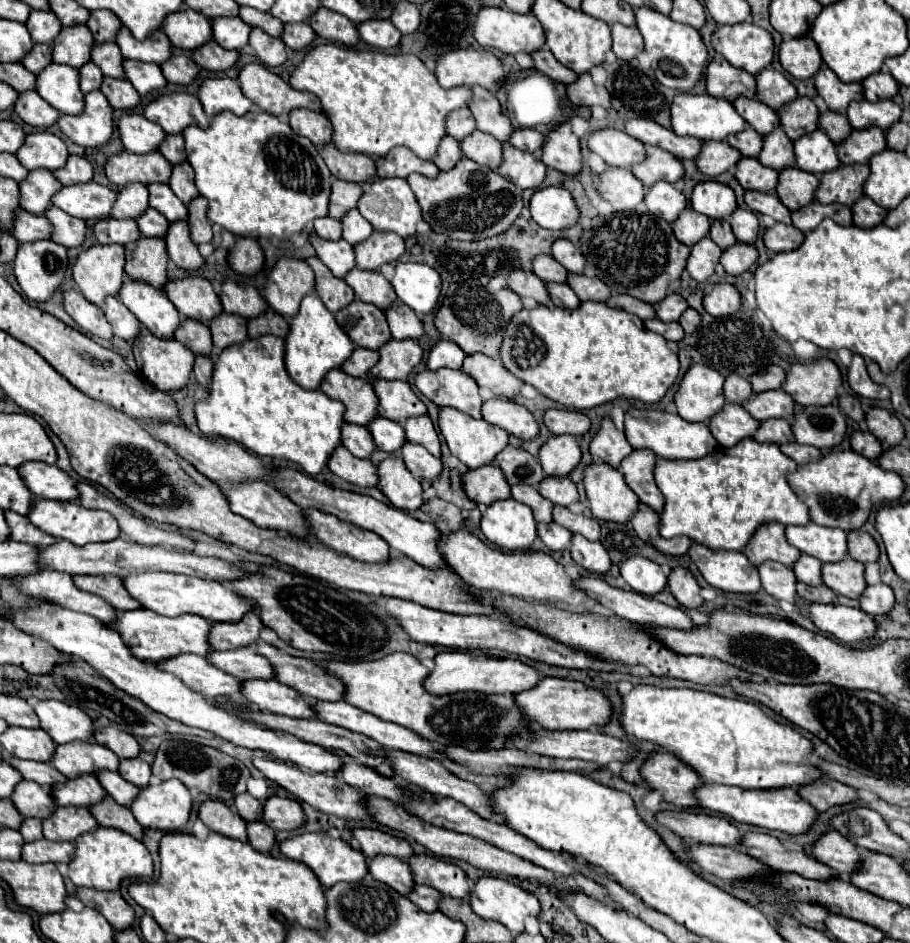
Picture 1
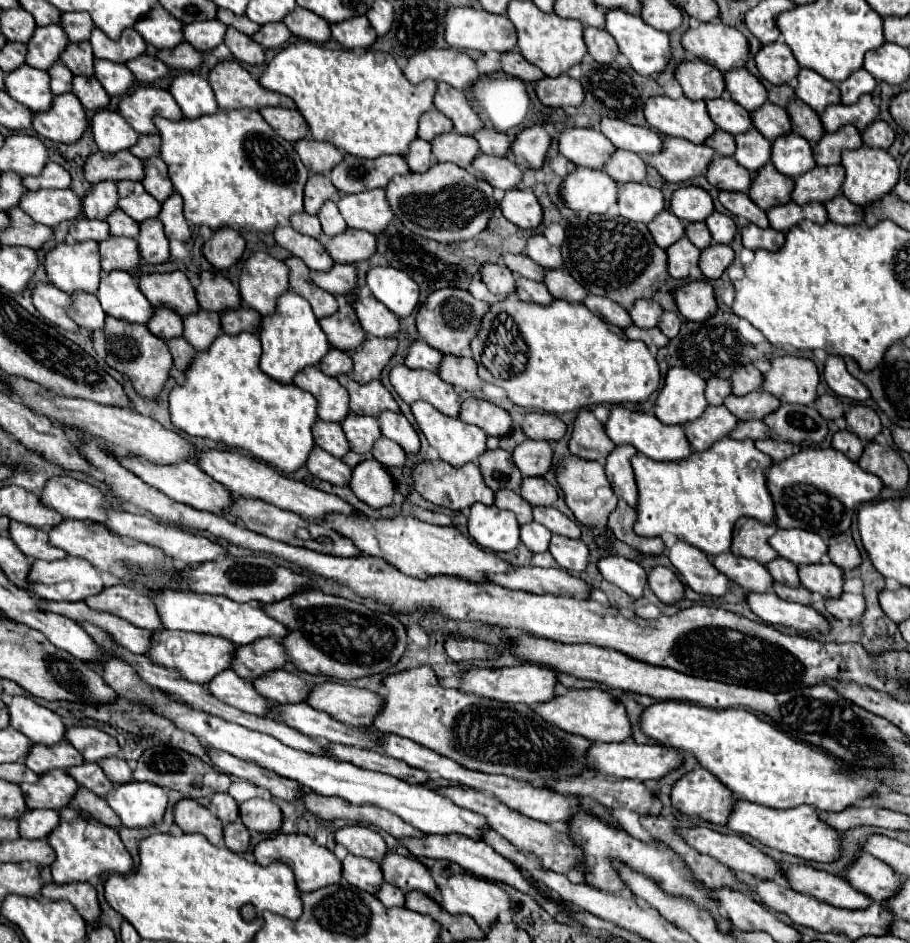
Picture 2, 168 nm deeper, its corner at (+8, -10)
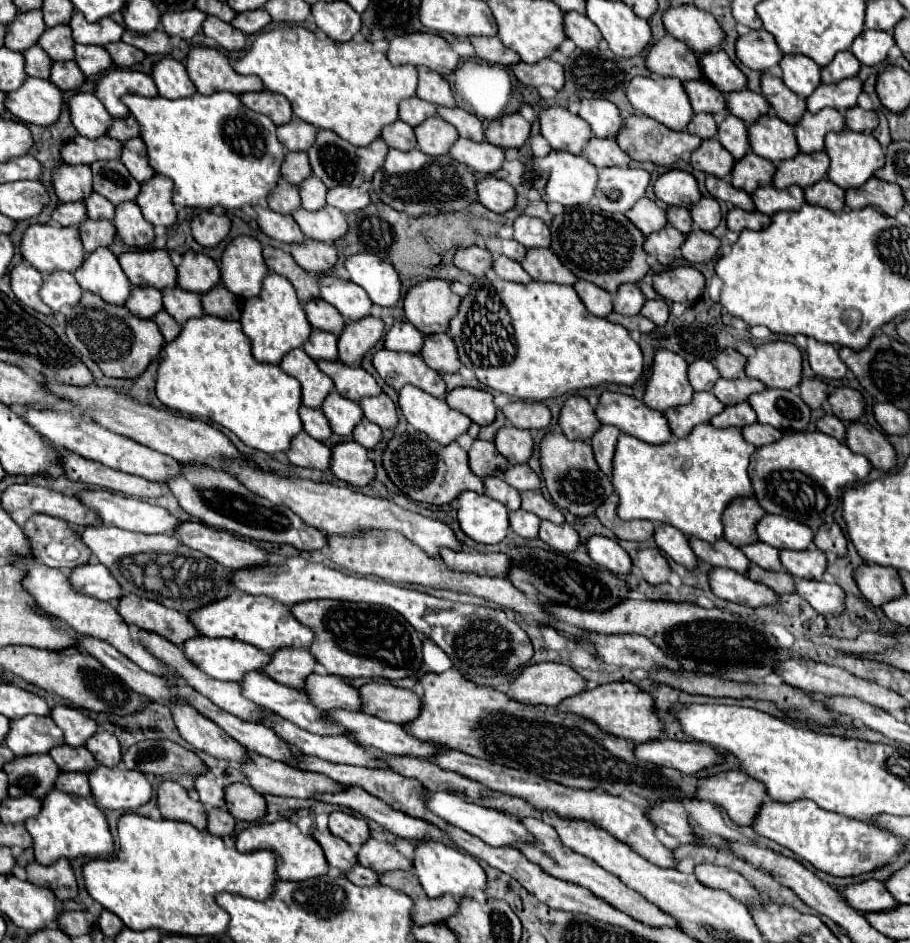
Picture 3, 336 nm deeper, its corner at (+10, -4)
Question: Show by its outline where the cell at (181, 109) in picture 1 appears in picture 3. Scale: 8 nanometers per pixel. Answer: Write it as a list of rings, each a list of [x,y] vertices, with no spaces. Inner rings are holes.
[[[110,69],[96,83],[96,97],[112,117],[128,117],[128,109],[122,103],[122,95],[136,93],[144,97],[156,97],[156,85],[150,75],[132,69]]]

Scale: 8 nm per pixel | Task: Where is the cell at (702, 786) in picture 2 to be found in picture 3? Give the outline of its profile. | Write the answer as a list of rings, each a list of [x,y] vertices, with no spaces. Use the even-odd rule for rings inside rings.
[[[728,771],[700,779],[698,799],[718,803],[738,825],[752,825],[758,809],[768,801],[768,793],[766,785],[754,777],[740,771]]]

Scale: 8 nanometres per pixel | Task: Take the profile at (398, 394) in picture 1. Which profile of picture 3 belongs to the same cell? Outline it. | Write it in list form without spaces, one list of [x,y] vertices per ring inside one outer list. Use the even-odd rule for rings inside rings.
[[[316,361],[322,373],[326,373],[334,381],[334,391],[338,391],[342,397],[360,401],[360,397],[378,395],[382,389],[378,387],[376,379],[366,373],[362,367],[350,367],[342,365],[342,361]]]

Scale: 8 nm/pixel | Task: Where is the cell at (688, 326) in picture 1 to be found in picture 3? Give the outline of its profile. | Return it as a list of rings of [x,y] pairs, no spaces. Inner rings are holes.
[[[652,299],[652,301],[646,301],[644,305],[642,305],[642,311],[640,311],[644,317],[648,317],[648,319],[652,319],[658,327],[662,327],[666,321],[668,321],[668,315],[670,315],[670,311],[668,311],[668,305],[662,301],[662,299]]]

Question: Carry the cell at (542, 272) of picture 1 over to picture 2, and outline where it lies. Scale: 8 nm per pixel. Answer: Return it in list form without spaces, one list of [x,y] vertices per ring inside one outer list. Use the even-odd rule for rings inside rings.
[[[504,255],[504,265],[518,277],[526,277],[538,283],[544,281],[544,269],[526,255]]]

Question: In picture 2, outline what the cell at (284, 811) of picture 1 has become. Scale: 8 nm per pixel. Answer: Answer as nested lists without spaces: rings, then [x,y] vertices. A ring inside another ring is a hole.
[[[248,799],[240,803],[240,819],[250,831],[264,835],[276,833],[282,827],[282,811],[274,801]]]

